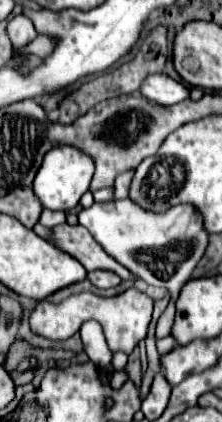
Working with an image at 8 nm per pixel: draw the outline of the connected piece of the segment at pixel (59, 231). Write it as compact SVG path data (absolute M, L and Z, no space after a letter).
M61 224L53 228L53 244L59 246L61 250L67 250L67 254L71 254L73 258L77 258L87 272L95 272L95 270L109 270L113 274L117 274L121 280L135 280L135 276L121 266L117 260L109 258L109 254L105 254L105 250L95 242L95 238L77 226L69 226L69 224Z

